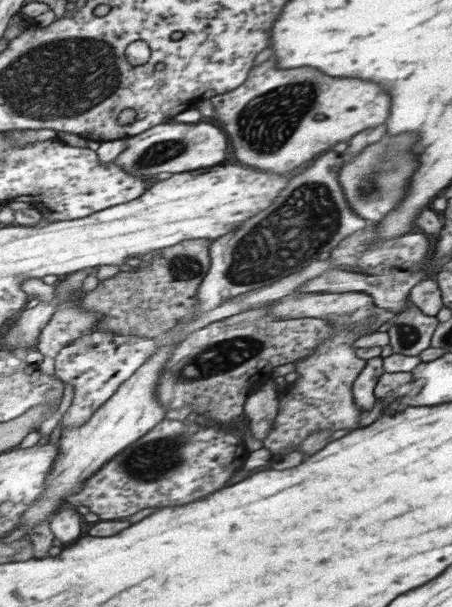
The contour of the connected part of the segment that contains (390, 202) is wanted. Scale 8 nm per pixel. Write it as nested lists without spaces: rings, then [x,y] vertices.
[[[387,135],[380,139],[379,143],[365,147],[365,151],[359,153],[357,159],[344,157],[343,164],[338,170],[337,182],[341,186],[347,206],[351,207],[355,214],[361,216],[368,224],[383,221],[381,217],[385,213],[391,213],[391,209],[399,205],[399,199],[405,191],[405,183],[409,181],[409,175],[413,173],[413,167],[417,165],[417,161],[407,151],[407,147],[413,143],[413,137],[409,135],[389,137]]]

